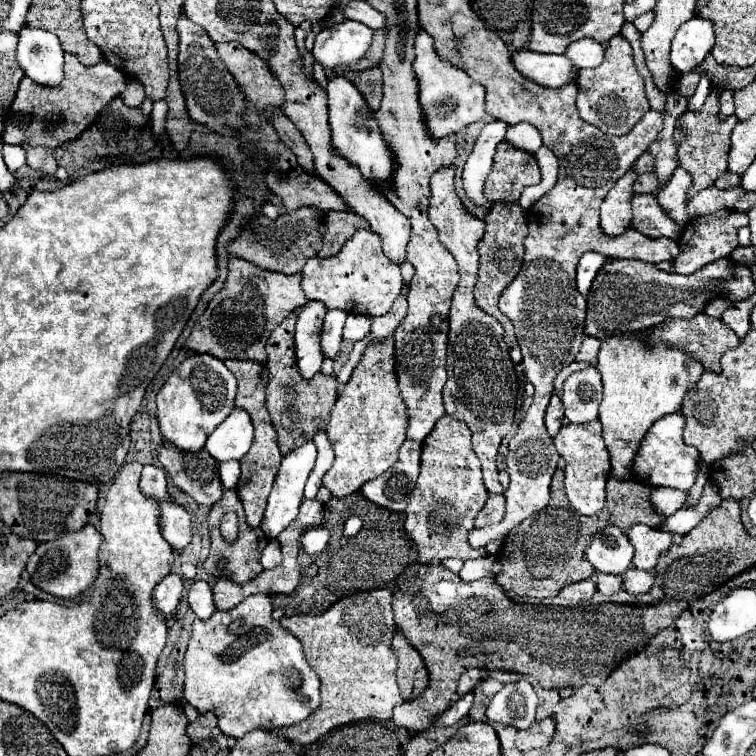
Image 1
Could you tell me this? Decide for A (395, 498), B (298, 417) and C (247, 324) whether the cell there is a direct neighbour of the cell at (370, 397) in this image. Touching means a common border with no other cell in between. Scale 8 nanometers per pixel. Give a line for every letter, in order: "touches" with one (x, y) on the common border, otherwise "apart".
A: touches (387, 469)
B: touches (331, 409)
C: apart

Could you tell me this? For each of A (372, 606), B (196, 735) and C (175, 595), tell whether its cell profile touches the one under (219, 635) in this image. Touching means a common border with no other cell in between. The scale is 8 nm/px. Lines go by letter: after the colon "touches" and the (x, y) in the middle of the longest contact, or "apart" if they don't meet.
A: touches (311, 668)
B: touches (213, 716)
C: apart

